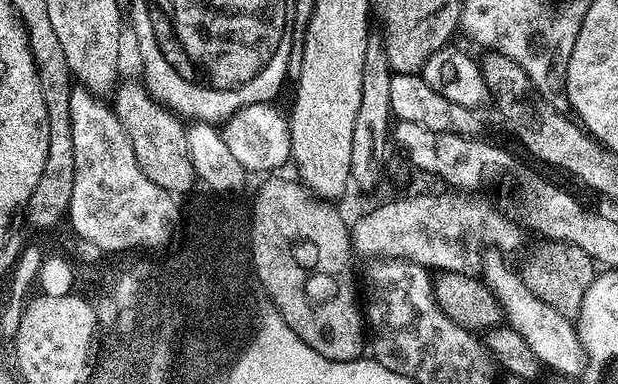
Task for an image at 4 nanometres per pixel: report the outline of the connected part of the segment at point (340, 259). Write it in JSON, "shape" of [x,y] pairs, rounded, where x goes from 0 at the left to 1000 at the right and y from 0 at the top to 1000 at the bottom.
{"shape":[[[455,458],[430,461],[435,466],[417,490],[409,516],[409,591],[400,599],[408,680],[422,701],[422,727],[435,747],[437,763],[443,763],[448,789],[455,789],[455,805],[461,807],[474,859],[484,870],[484,885],[510,906],[524,932],[544,943],[566,943],[586,930],[594,901],[594,841],[583,802],[579,763],[578,771],[574,766],[563,581],[549,563],[544,534],[511,521],[485,471],[472,461],[448,461]]]}

